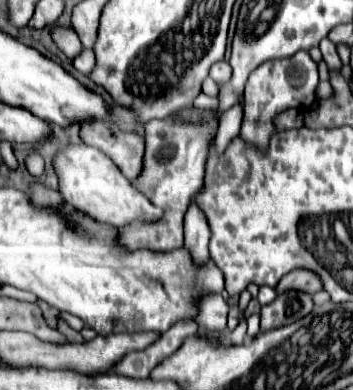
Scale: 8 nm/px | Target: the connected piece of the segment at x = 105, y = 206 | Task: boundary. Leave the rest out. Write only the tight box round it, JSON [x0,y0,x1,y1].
[52,142,162,226]

